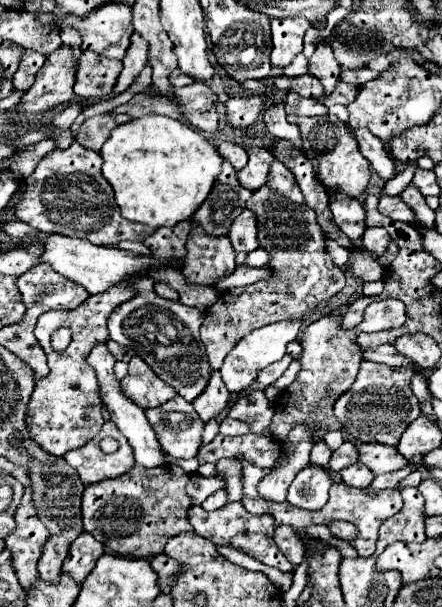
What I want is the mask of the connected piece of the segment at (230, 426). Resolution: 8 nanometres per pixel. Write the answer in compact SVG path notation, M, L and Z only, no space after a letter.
M230 417L220 421L220 435L232 435L234 437L234 435L248 435L248 433L252 433L252 431L242 421L236 421Z

